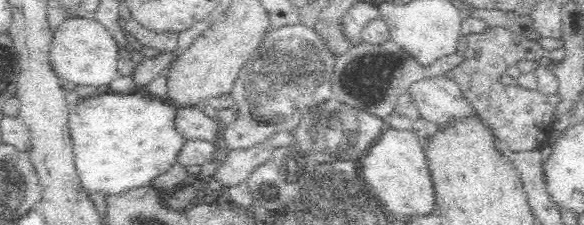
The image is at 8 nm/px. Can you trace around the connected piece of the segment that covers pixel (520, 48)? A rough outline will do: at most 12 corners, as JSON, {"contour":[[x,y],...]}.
{"contour":[[501,27],[447,74],[513,152],[552,138],[556,94],[499,81],[545,49]]}

